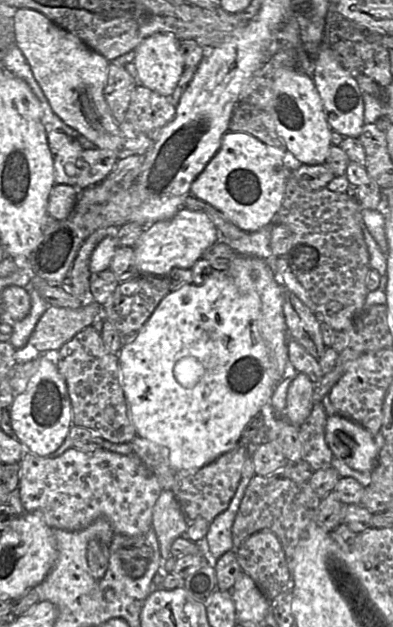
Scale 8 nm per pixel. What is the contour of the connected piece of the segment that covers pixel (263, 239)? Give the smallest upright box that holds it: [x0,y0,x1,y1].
[217,224,276,273]

